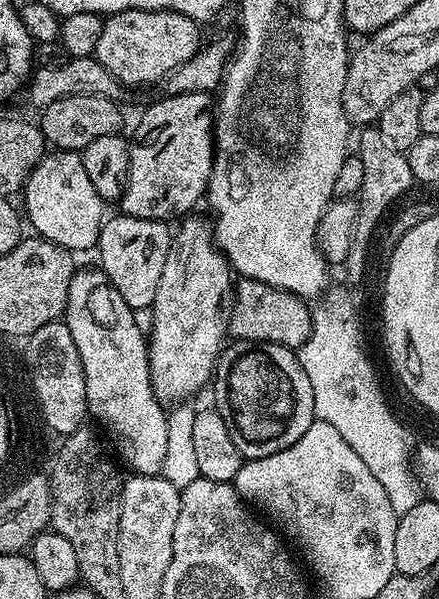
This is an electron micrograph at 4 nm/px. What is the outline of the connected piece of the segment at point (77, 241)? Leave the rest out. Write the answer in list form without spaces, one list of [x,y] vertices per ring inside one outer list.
[[[53,149],[46,153],[29,174],[23,188],[24,195],[24,218],[28,226],[30,223],[37,230],[34,232],[40,238],[64,247],[70,253],[92,252],[96,248],[103,216],[106,214],[106,204],[99,197],[99,193],[95,193],[95,185],[91,185],[87,169],[83,169],[83,161],[78,152]]]

